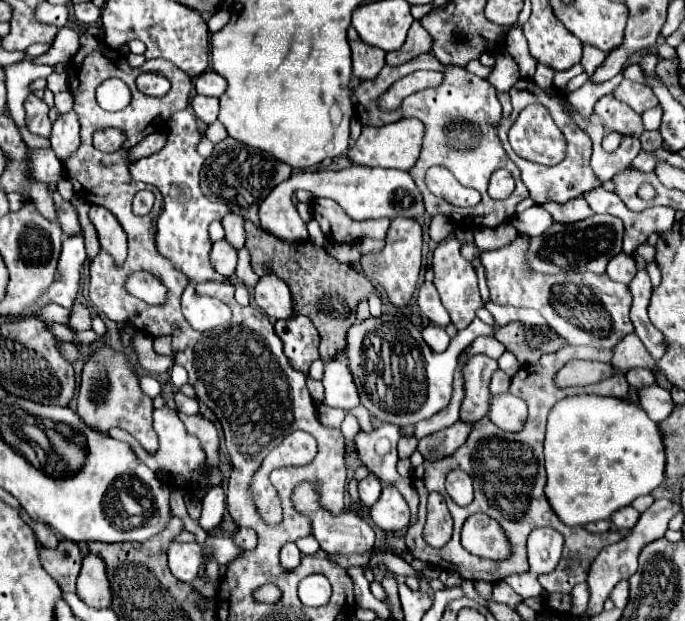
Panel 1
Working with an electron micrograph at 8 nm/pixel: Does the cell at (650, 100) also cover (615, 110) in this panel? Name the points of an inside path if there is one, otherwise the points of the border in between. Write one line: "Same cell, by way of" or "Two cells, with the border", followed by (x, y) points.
Two cells, with the border (613, 93), (620, 101), (623, 101), (624, 103), (626, 103), (626, 105), (629, 105), (634, 111), (636, 111), (636, 113), (641, 114)

